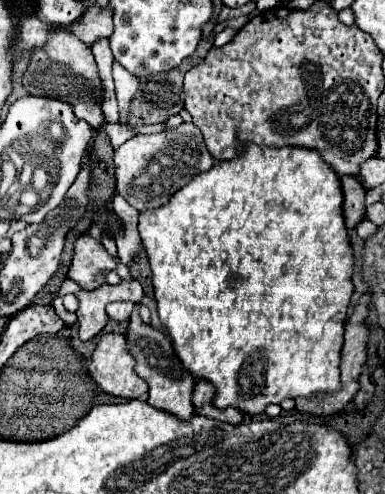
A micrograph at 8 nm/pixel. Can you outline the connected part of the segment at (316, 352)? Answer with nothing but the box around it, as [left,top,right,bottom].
[138,145,354,415]

